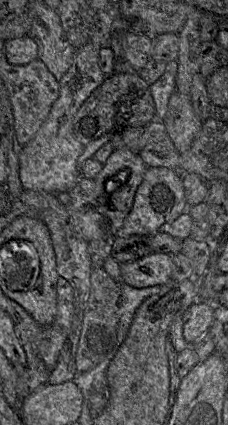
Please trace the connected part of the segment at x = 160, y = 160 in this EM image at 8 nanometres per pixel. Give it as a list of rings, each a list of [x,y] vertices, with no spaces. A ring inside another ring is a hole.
[[[153,120],[144,127],[138,141],[138,154],[147,167],[179,170],[181,153],[170,139],[162,120]]]

